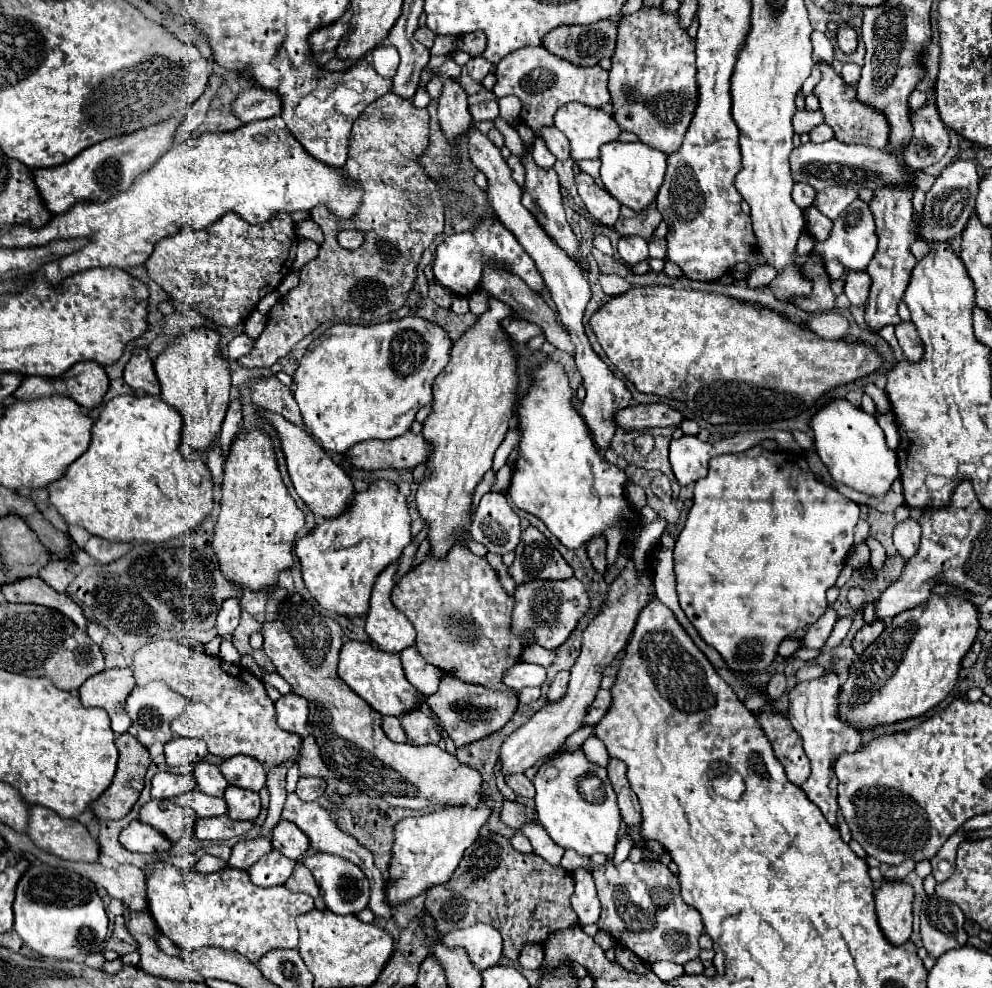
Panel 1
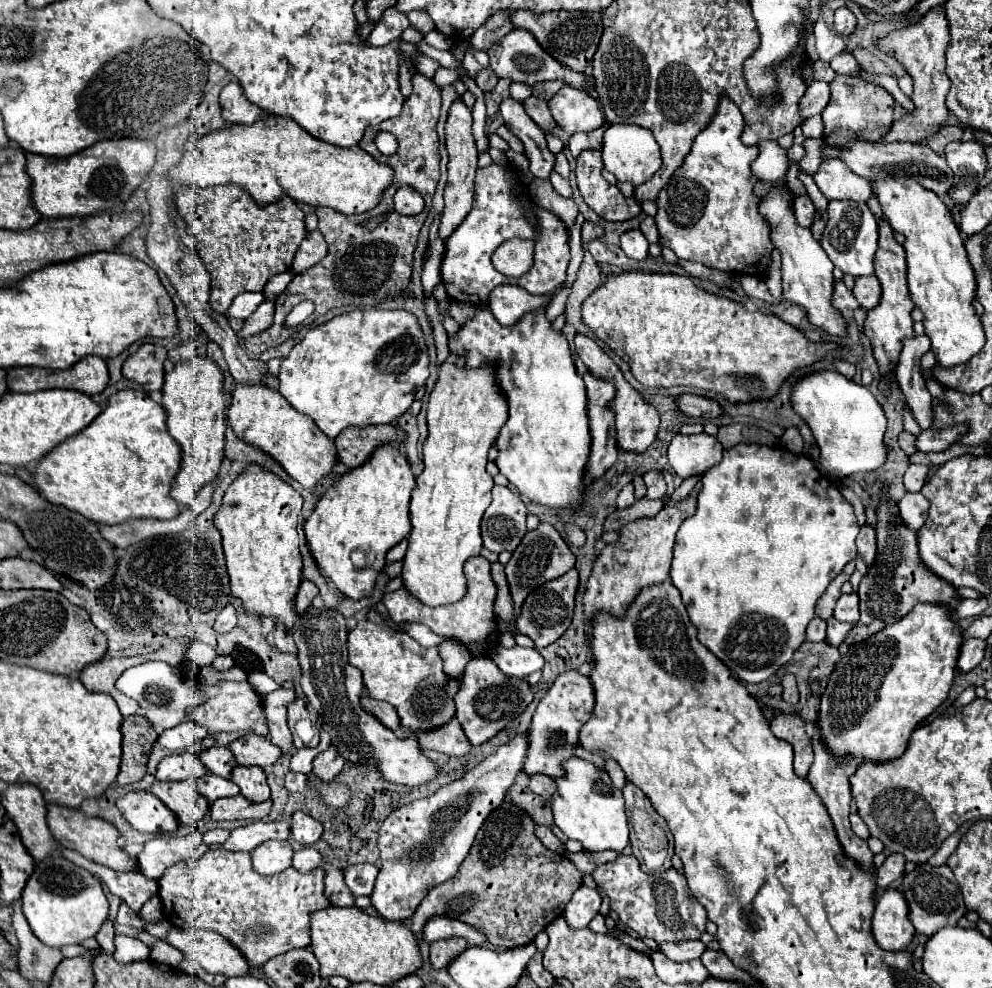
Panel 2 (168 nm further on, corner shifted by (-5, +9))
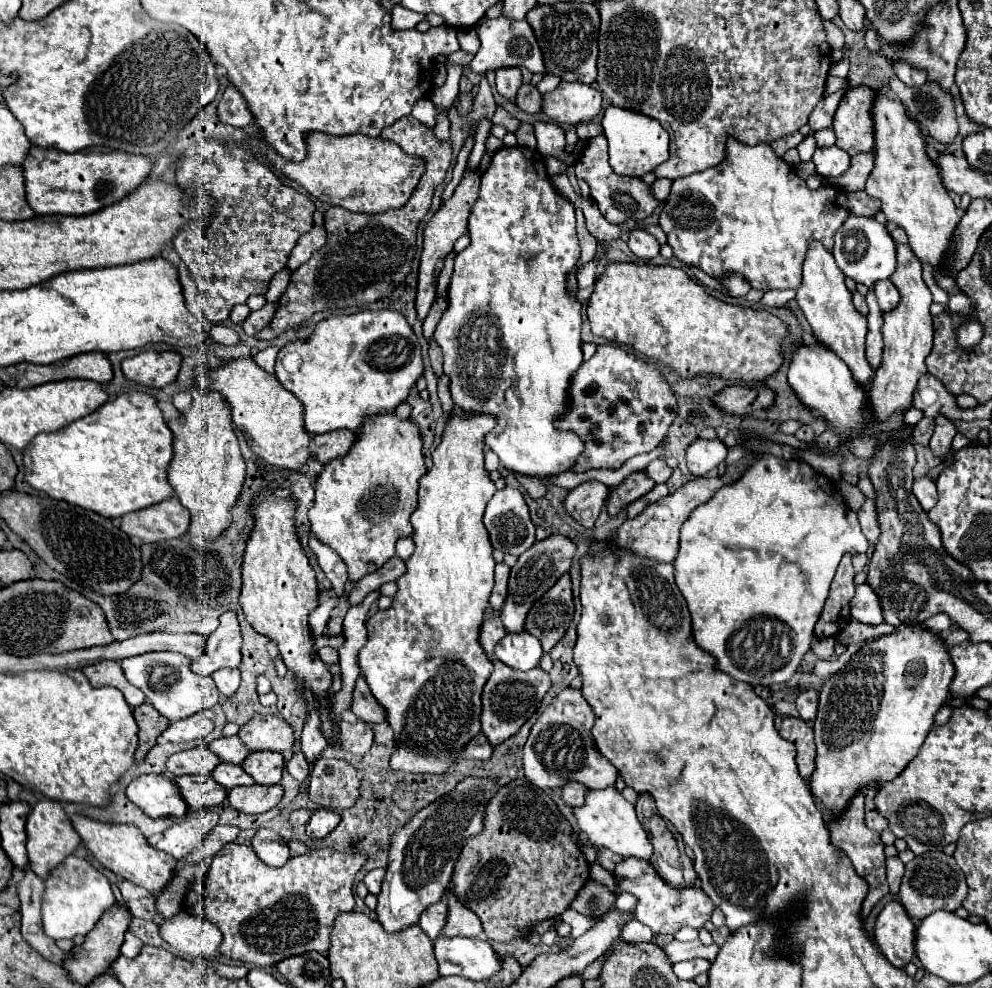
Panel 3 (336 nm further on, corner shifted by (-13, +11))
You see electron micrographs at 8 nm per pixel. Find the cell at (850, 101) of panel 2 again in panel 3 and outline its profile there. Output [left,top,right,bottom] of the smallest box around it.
[834,87,878,155]

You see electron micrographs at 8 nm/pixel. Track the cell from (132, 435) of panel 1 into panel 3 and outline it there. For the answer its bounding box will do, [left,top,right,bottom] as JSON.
[24,391,174,519]

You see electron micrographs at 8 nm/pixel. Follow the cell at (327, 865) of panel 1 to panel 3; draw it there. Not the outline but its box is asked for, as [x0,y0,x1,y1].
[364,869,384,895]

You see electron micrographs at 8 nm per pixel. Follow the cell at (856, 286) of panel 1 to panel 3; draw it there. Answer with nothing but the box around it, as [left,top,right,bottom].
[874,279,900,313]

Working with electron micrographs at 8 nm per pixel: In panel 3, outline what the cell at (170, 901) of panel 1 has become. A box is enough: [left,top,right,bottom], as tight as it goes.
[184,843,366,967]

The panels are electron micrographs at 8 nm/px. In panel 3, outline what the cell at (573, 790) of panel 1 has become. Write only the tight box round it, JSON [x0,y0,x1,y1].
[572,787,652,859]

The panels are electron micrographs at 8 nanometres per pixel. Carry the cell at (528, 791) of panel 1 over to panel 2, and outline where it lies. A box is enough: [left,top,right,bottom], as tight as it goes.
[530,775,556,799]

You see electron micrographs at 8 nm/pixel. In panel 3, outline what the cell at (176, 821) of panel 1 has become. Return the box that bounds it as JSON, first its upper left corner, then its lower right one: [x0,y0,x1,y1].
[174,775,228,811]

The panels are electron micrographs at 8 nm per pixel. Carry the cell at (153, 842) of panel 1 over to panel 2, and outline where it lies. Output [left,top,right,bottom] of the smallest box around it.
[118,791,178,833]

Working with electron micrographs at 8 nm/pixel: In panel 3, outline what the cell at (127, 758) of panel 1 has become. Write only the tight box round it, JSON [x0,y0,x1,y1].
[134,703,170,763]

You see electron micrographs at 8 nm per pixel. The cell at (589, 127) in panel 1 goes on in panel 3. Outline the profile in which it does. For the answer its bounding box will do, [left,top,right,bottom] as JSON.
[542,83,602,125]

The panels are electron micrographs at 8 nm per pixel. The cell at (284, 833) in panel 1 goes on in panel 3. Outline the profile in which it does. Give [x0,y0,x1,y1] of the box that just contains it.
[306,807,340,839]

